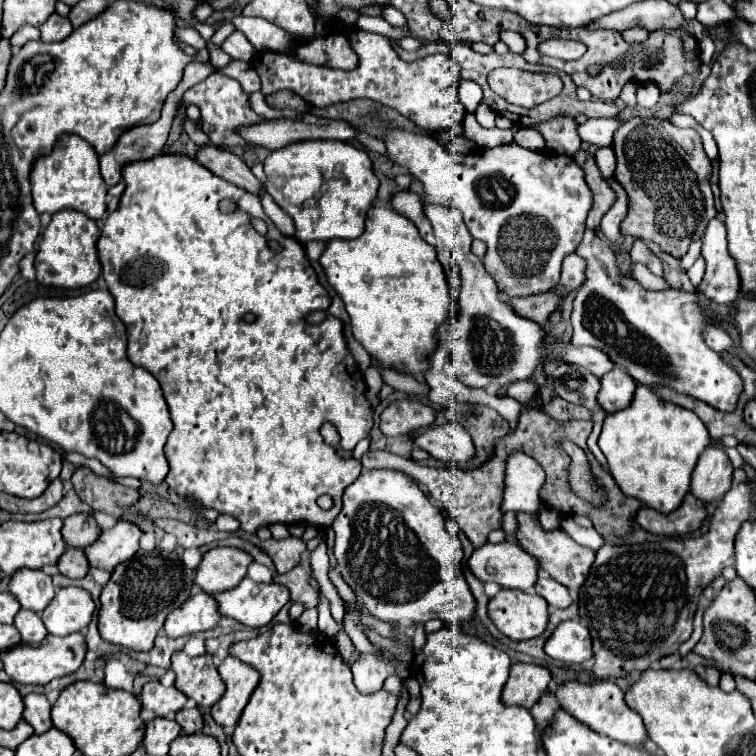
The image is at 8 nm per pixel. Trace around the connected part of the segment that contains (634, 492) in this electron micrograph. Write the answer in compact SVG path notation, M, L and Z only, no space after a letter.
M638 384L632 404L606 416L598 446L608 460L610 474L626 496L638 498L646 506L668 514L682 504L690 490L690 476L698 456L710 442L712 438L704 422L694 412L672 406L660 400L650 388Z

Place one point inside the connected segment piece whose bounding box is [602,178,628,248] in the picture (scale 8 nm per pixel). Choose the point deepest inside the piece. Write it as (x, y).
(611, 222)

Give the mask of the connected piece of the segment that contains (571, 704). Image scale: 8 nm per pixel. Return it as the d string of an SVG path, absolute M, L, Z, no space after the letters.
M570 680L556 688L554 698L558 700L562 710L570 712L574 718L578 718L586 726L590 726L594 732L606 734L606 736L610 736L618 742L630 744L630 746L642 746L644 740L648 738L640 716L624 704L624 692L612 680L600 680L600 682Z

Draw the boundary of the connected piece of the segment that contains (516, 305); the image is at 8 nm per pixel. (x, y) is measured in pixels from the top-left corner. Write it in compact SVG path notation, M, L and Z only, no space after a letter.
M550 290L546 294L536 294L536 296L528 296L528 298L512 298L508 302L520 316L530 318L538 324L546 324L550 314L560 308L562 300L564 300L564 296Z

